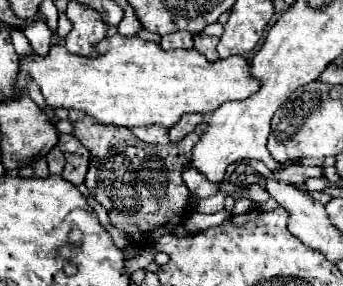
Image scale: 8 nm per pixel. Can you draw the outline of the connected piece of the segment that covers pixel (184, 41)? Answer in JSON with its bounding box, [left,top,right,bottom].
[161,31,193,51]

